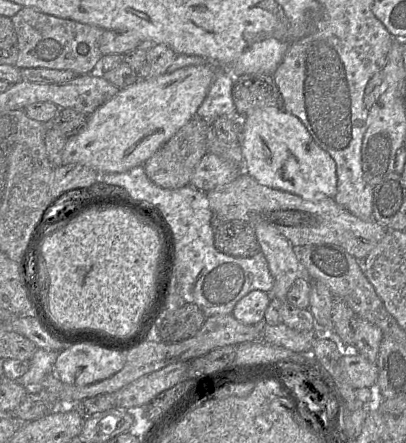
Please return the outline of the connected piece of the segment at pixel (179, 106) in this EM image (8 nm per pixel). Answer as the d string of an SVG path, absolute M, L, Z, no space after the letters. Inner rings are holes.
M215 63L191 65L160 76L139 79L113 96L88 115L85 126L68 138L62 151L62 165L78 163L94 168L98 173L121 173L143 166L175 133L191 120L205 99L215 77Z

